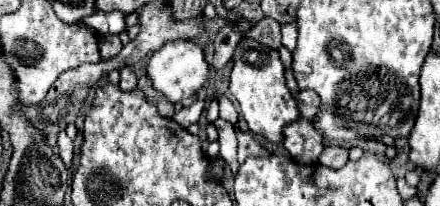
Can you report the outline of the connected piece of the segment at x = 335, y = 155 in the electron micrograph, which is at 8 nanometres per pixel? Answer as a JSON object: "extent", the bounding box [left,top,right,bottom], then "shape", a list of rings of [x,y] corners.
{"extent":[318,145,348,169],"shape":[[[338,145],[324,147],[322,155],[318,157],[318,163],[320,163],[320,165],[326,165],[326,167],[332,167],[332,169],[344,167],[344,165],[348,163],[348,149],[338,147]]]}

